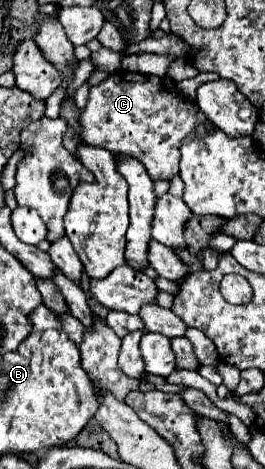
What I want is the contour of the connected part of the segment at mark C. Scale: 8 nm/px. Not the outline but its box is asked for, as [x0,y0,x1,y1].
[81,72,211,180]

